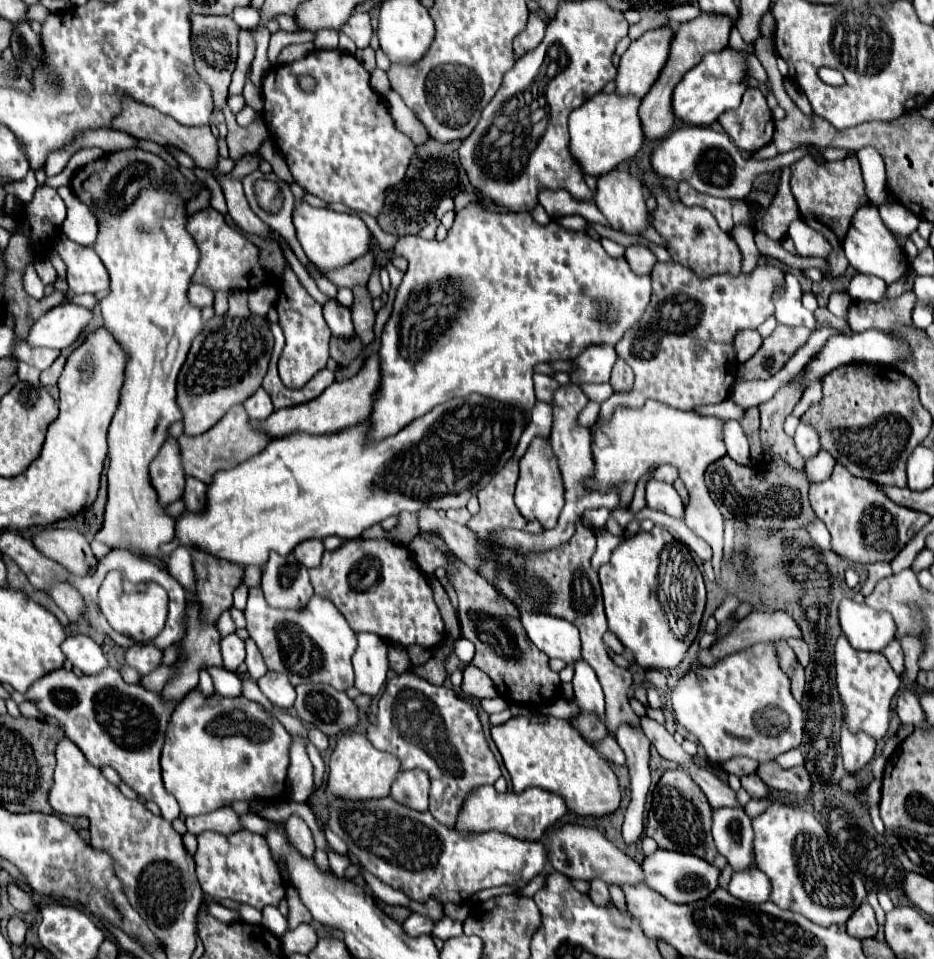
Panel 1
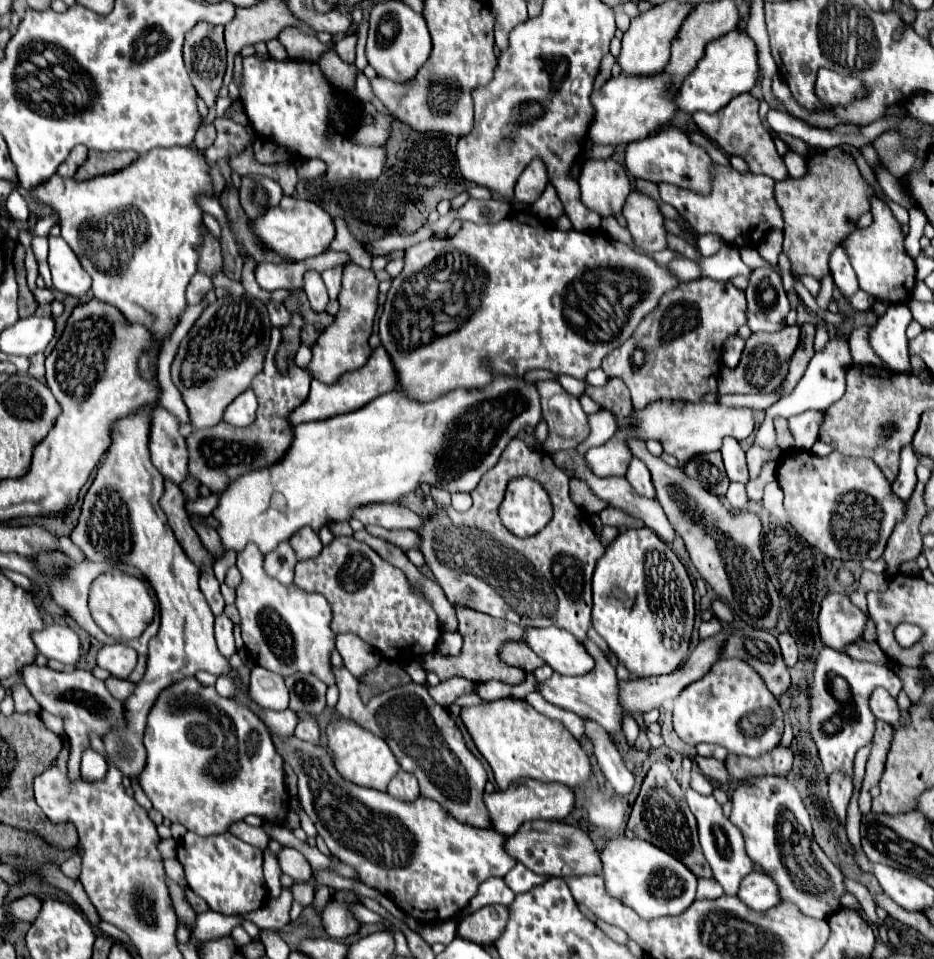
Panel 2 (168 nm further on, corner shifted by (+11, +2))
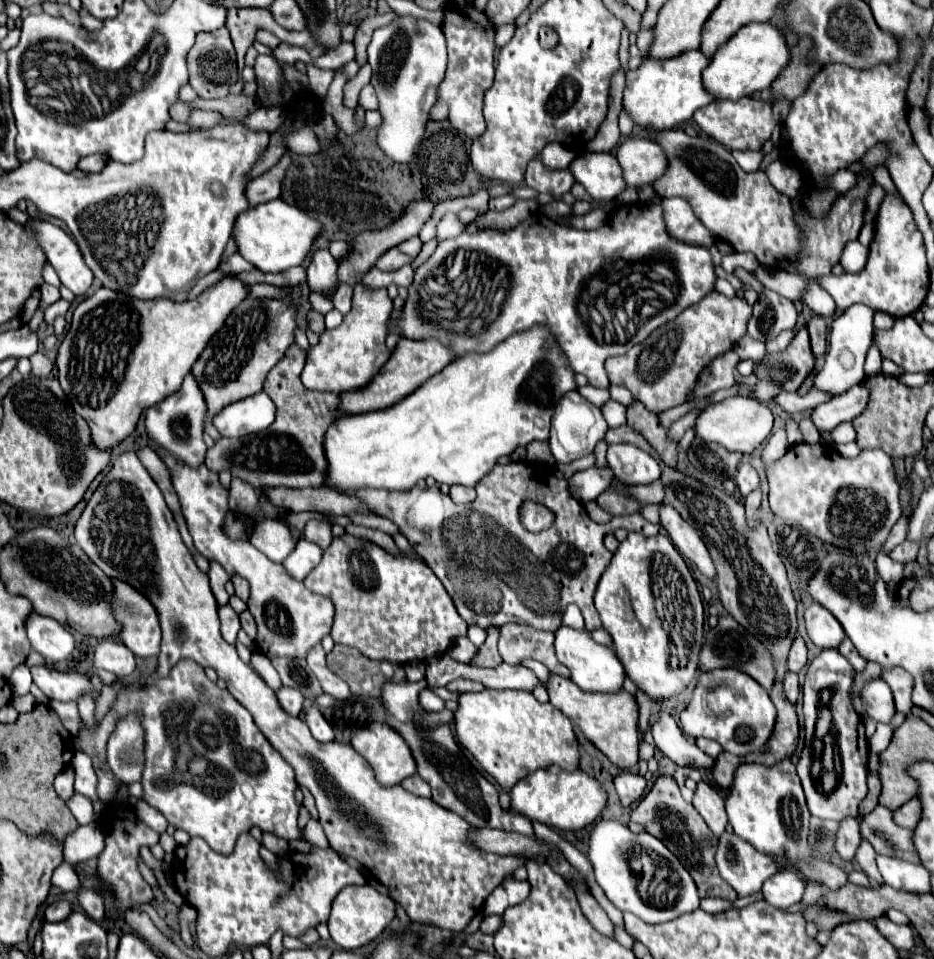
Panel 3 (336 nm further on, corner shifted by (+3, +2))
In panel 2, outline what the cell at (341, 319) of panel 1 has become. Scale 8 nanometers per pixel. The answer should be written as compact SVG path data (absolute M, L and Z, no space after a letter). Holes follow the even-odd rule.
M308 270L304 274L304 292L308 294L308 302L310 302L314 312L324 312L326 310L328 292L326 292L326 286L324 286L324 282L320 278L320 272Z

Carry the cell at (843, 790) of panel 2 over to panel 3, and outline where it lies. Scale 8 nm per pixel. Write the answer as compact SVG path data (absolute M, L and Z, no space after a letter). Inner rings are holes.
M844 818L840 822L838 830L838 840L836 840L836 852L840 854L842 860L852 862L856 856L856 850L860 846L860 832L858 832L858 822L856 818Z

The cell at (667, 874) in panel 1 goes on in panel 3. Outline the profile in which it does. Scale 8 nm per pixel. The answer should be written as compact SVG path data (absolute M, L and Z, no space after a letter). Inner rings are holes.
M600 820L594 824L592 832L590 832L590 846L588 846L588 860L594 868L594 876L596 876L596 882L598 886L604 890L604 894L608 896L608 900L620 908L622 912L632 912L636 914L638 918L642 918L644 922L648 924L660 924L660 922L670 922L686 912L694 912L698 906L700 906L700 898L698 898L698 892L696 892L696 884L694 880L690 878L690 874L686 872L686 868L678 862L678 858L658 840L654 838L652 834L648 832L640 832L640 834L634 834L628 826L620 824L618 820ZM634 846L642 846L642 848L648 848L648 850L654 850L658 852L660 856L664 856L670 866L676 870L676 874L680 876L680 894L678 894L678 900L674 906L670 908L652 908L648 906L640 896L638 896L638 890L636 890L636 884L638 884L638 878L636 874L630 870L630 864L626 860L626 854L630 852L630 848Z

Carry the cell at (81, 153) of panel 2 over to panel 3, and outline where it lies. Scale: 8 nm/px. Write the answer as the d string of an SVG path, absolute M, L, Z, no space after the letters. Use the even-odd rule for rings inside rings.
M86 156L80 160L78 168L84 172L100 172L106 166L108 158L106 156Z

